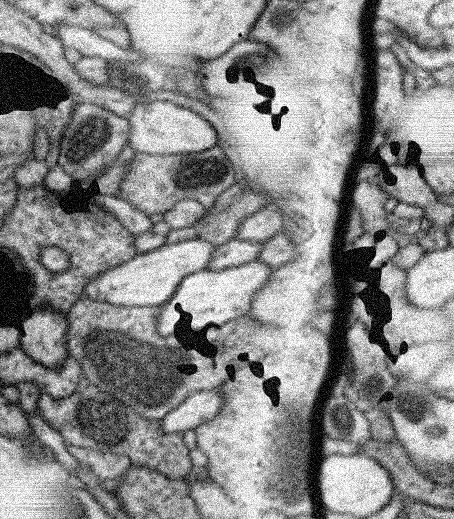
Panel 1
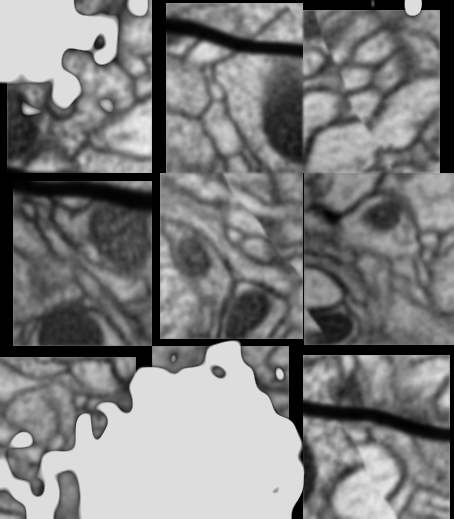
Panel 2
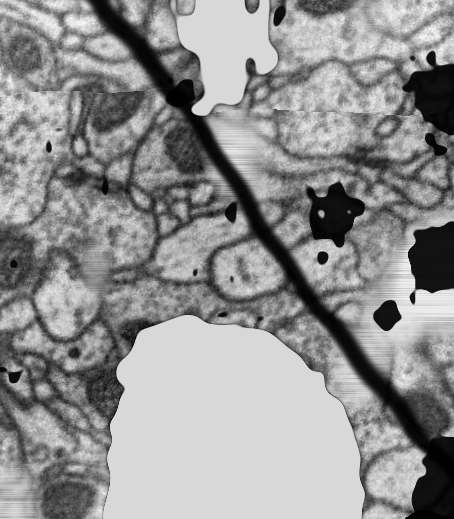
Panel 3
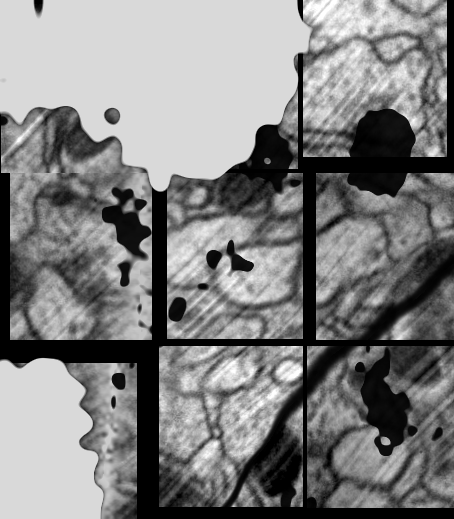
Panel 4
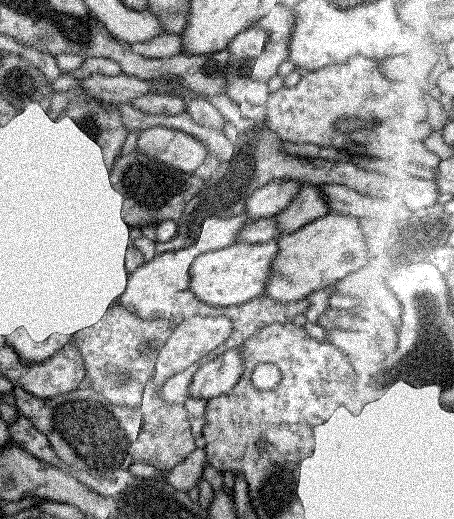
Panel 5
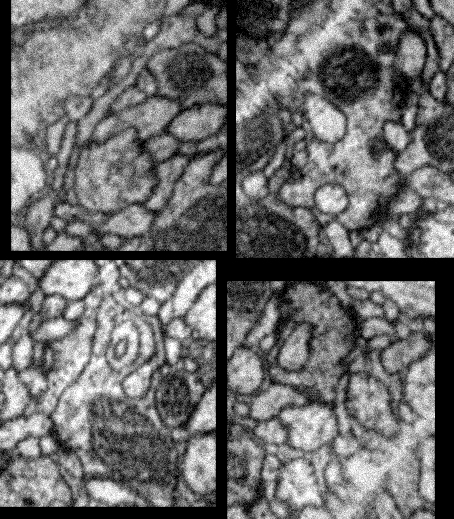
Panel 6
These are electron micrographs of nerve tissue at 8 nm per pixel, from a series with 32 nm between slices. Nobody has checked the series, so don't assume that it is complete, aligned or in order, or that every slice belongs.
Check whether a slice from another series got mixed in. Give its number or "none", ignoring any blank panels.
6

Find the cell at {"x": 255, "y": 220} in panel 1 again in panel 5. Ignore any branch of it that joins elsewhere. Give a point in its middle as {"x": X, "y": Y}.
{"x": 270, "y": 201}

